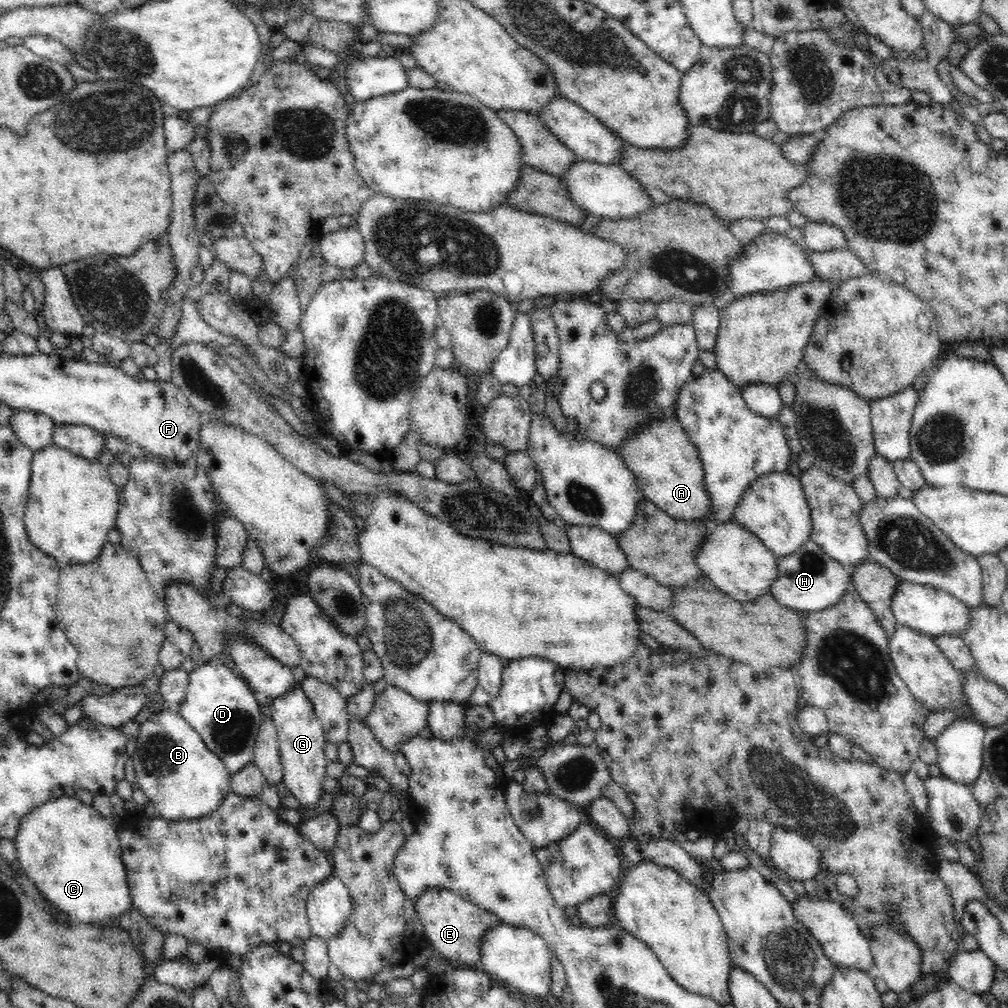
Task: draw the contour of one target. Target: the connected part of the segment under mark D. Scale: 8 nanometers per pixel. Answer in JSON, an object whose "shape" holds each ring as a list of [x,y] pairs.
{"shape":[[[206,662],[195,666],[189,674],[186,696],[176,708],[232,774],[252,763],[256,739],[263,726],[261,706],[258,706],[252,691],[246,686],[246,680],[240,680],[234,674],[232,665],[226,668],[218,662]]]}

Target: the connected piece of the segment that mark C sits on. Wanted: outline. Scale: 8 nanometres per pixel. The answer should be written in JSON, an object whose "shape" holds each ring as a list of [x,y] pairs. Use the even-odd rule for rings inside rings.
{"shape":[[[63,794],[58,798],[51,797],[42,804],[35,806],[35,809],[32,809],[30,813],[21,818],[18,830],[16,831],[17,835],[13,843],[19,862],[18,869],[26,873],[29,880],[42,892],[44,898],[49,900],[50,904],[53,904],[56,908],[68,914],[70,922],[73,924],[88,924],[94,927],[96,927],[96,924],[102,924],[102,927],[112,927],[115,924],[114,920],[116,920],[116,918],[120,918],[120,916],[135,908],[134,900],[131,899],[130,895],[130,887],[127,883],[127,867],[123,863],[123,851],[117,829],[112,823],[113,819],[114,817],[100,814],[92,804],[82,803],[82,801],[78,800],[75,796],[66,796]]]}

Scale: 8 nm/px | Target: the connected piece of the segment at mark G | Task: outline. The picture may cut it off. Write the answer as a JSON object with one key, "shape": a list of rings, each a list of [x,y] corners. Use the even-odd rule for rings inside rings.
{"shape":[[[296,683],[292,690],[273,699],[270,710],[271,719],[278,730],[279,751],[283,766],[282,780],[300,801],[300,805],[304,808],[312,808],[324,792],[323,781],[326,777],[326,766],[330,762],[324,756],[326,739],[321,721],[315,715],[312,703],[309,702],[304,690],[301,690],[301,683]]]}

